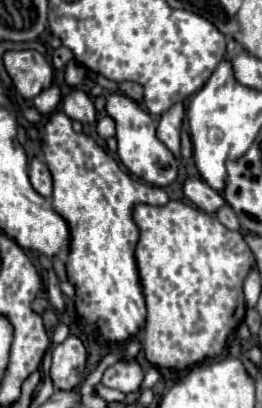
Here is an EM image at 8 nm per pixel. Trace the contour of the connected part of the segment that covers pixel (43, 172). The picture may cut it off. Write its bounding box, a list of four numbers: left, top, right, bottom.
[28,160,52,198]

